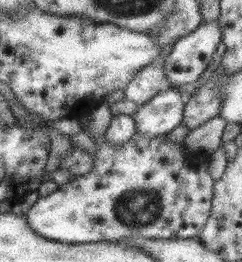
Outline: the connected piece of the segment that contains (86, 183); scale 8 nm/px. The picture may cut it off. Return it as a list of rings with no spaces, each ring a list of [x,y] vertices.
[[[135,132],[126,142],[122,144],[110,144],[105,142],[105,138],[95,138],[95,136],[90,136],[94,142],[97,151],[93,158],[94,168],[84,176],[78,176],[74,179],[70,179],[67,183],[58,185],[57,189],[42,197],[38,197],[32,206],[24,212],[28,226],[34,231],[34,234],[46,238],[46,240],[51,240],[54,242],[63,242],[68,244],[78,244],[78,243],[89,243],[89,242],[100,242],[100,241],[118,241],[119,238],[127,236],[143,236],[144,238],[153,239],[181,239],[181,238],[194,238],[200,232],[202,226],[206,222],[206,218],[210,214],[211,198],[212,198],[212,185],[213,181],[208,171],[206,171],[206,166],[209,164],[209,156],[202,156],[202,166],[190,166],[188,164],[192,162],[186,150],[183,150],[179,145],[179,140],[172,142],[169,138],[162,136],[142,136]]]

